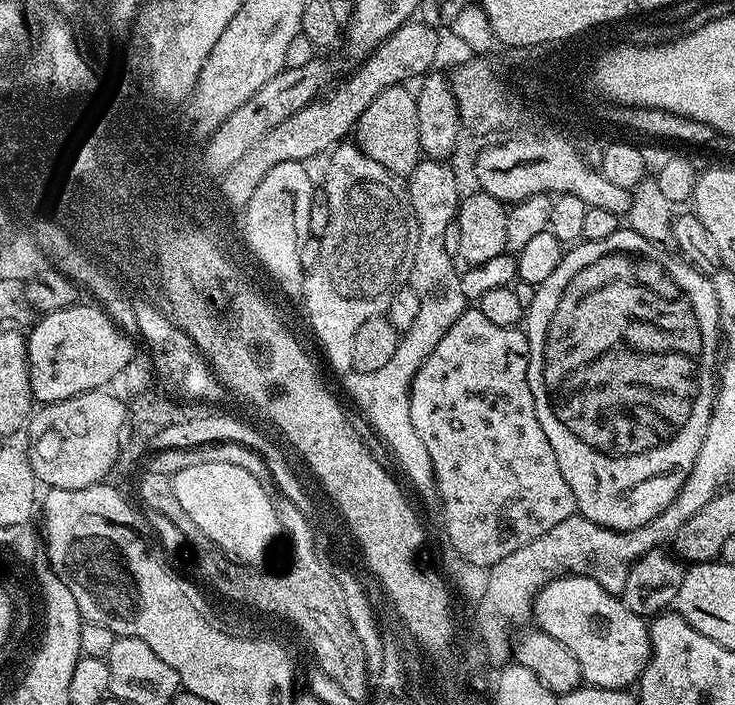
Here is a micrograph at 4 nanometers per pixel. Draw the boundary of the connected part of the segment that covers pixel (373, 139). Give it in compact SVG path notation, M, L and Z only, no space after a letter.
M395 84L393 88L382 90L382 94L375 96L370 106L366 106L362 118L357 122L354 140L365 154L374 158L374 162L378 162L378 166L386 166L388 172L401 178L411 176L422 159L418 138L416 92L404 84Z

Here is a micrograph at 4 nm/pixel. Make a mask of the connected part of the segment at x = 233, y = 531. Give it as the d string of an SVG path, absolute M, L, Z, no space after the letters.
M207 458L200 465L186 466L172 475L174 498L182 510L194 518L194 526L201 537L213 540L215 547L225 556L243 565L259 565L260 559L282 536L273 497L268 496L258 478L249 471L229 463L215 463Z

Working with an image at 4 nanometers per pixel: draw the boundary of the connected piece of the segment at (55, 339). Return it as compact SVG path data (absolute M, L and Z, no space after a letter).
M77 302L68 308L45 312L31 325L27 333L28 373L33 401L41 405L57 404L83 392L94 392L108 386L120 371L127 369L132 360L130 336L111 319L104 308L95 303Z

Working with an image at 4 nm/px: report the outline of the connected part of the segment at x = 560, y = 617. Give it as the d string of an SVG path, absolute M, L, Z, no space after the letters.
M558 576L549 580L532 604L534 624L550 638L558 638L578 661L580 679L594 688L631 689L652 656L645 617L634 614L619 595L602 590L589 576Z

